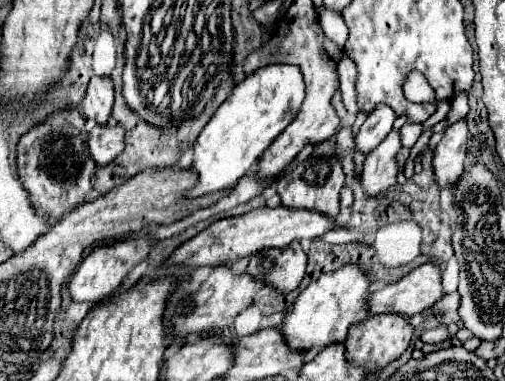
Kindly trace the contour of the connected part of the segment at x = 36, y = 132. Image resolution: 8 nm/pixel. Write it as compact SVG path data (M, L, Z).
M65 109L49 117L45 123L33 127L29 133L25 133L17 145L17 173L23 181L23 187L29 191L33 209L37 213L45 213L51 219L61 219L65 213L73 211L79 203L83 203L85 195L93 189L91 173L97 169L93 165L93 159L89 157L89 147L85 145L85 119L77 109Z

